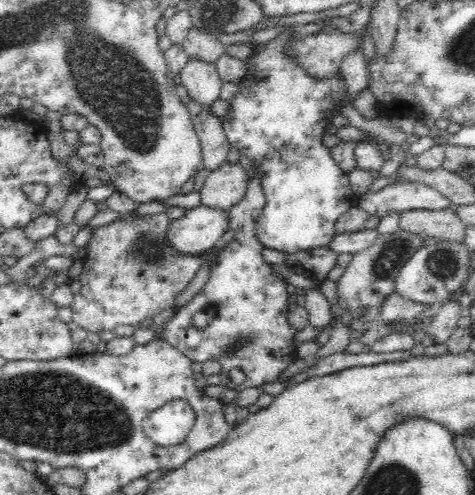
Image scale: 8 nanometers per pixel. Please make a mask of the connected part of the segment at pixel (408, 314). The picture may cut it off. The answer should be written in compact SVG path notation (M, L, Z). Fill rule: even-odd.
M393 293L383 301L380 318L387 323L396 323L397 321L408 321L433 313L433 305L408 301L397 293Z

